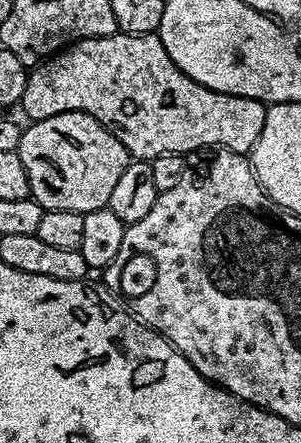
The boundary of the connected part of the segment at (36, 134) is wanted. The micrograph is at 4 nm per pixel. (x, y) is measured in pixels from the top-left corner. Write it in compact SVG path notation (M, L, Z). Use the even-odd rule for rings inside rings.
M80 111L57 113L48 119L30 121L22 130L17 153L20 155L20 163L24 163L24 171L28 171L30 195L41 203L43 210L76 211L80 214L109 206L112 191L132 160L124 143L120 143L120 139L116 139L112 131L108 131L104 125L92 119L92 115Z

